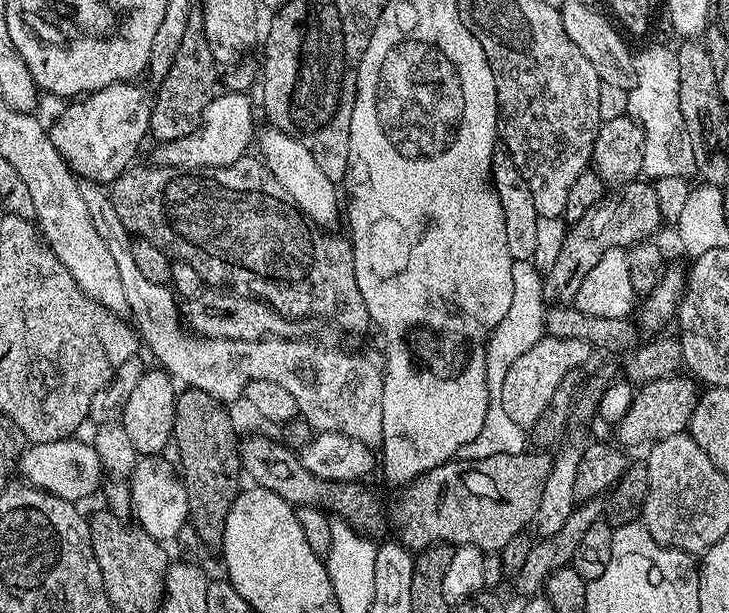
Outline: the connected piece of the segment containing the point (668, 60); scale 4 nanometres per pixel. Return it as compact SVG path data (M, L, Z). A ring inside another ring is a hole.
M660 44L637 51L632 62L632 75L634 79L626 92L626 112L644 132L643 175L657 176L660 182L667 182L675 176L695 177L694 146L684 125L678 98L678 58L675 51Z

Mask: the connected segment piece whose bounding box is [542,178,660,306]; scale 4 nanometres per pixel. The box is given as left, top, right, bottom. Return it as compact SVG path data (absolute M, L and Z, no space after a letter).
M637 178L613 191L599 206L586 210L582 218L578 218L568 229L562 242L562 250L550 270L543 273L544 298L556 306L568 306L578 294L578 286L582 286L582 278L594 270L598 258L611 248L625 250L639 242L655 237L660 228L660 196L643 179Z

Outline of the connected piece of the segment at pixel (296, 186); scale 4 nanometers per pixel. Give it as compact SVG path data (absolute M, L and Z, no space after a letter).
M268 126L265 129L265 132L261 131L258 136L258 148L260 144L261 152L259 155L264 165L271 170L274 178L278 178L278 182L282 182L282 190L287 192L289 201L295 204L317 228L328 230L328 227L342 216L342 200L341 197L340 200L336 197L338 185L330 182L330 178L326 178L322 166L318 166L314 154L310 154L310 150L302 146L302 142L290 138L290 134L279 132L277 128Z

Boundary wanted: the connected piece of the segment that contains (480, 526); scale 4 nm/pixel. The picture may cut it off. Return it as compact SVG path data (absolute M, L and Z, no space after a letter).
M544 450L503 452L481 460L453 458L413 480L393 502L392 524L400 535L397 536L399 543L409 550L423 550L435 544L473 544L485 554L499 553L514 534L525 531L535 521L542 486L546 486L546 476L551 469L552 456Z

